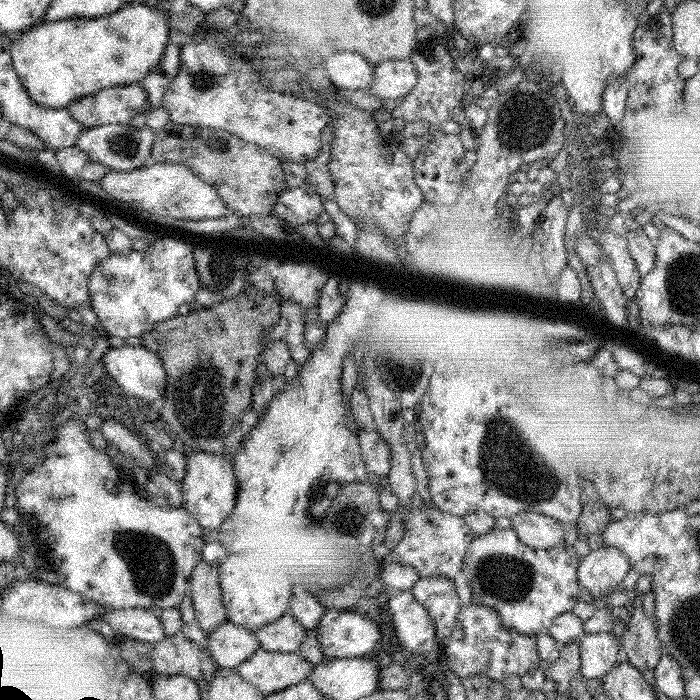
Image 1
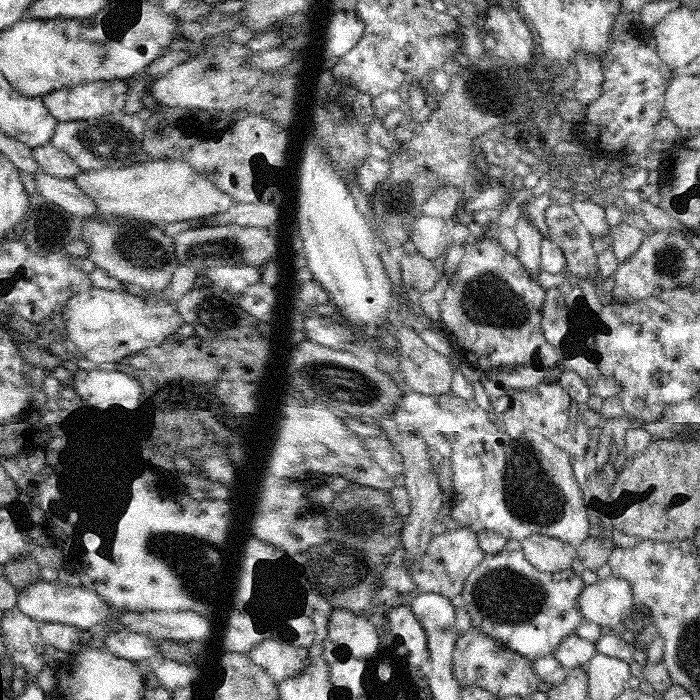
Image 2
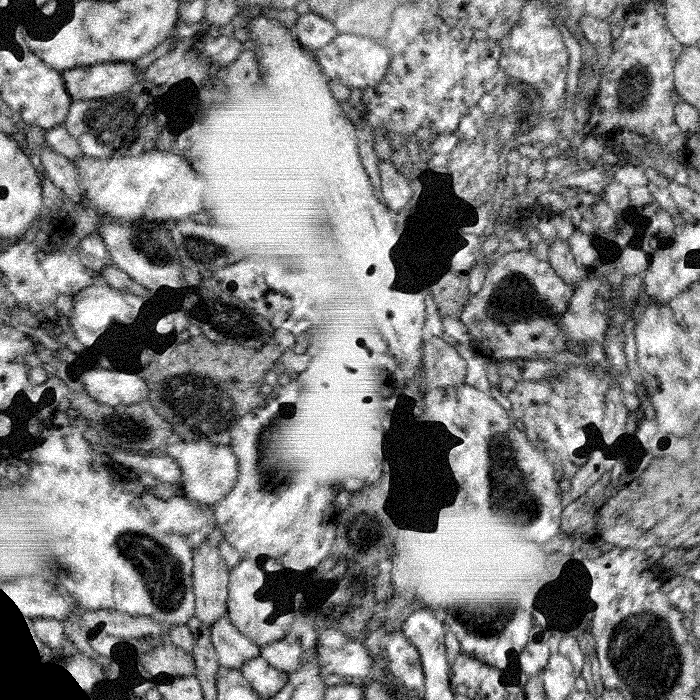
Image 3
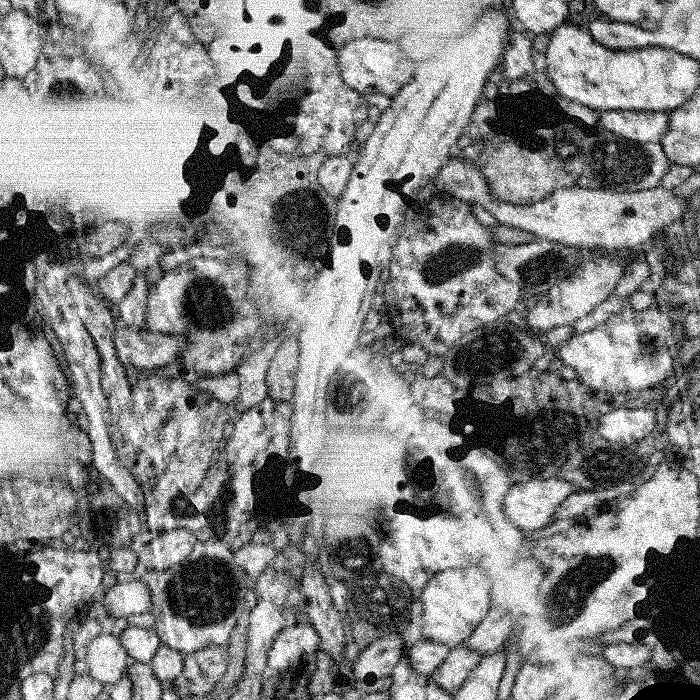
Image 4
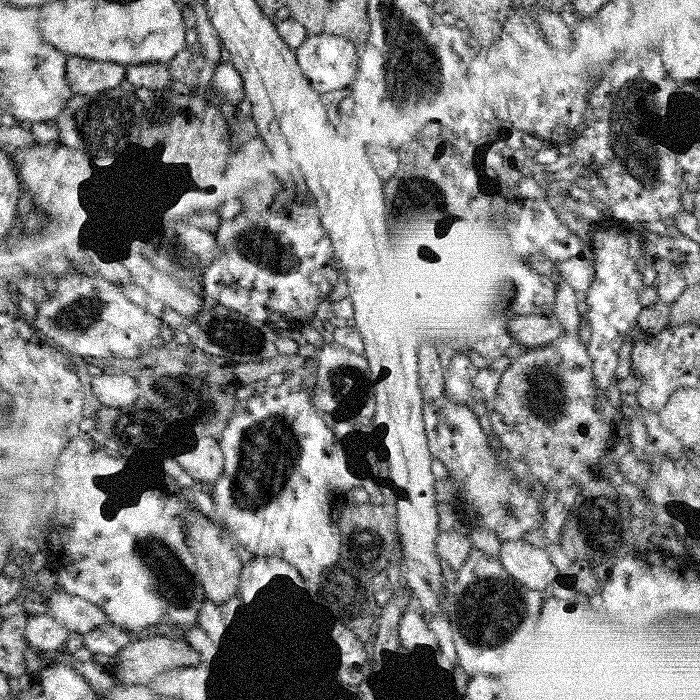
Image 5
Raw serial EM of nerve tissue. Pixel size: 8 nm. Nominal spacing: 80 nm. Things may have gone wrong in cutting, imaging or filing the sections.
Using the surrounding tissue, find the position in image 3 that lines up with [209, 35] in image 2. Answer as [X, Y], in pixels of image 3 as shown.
[194, 16]

